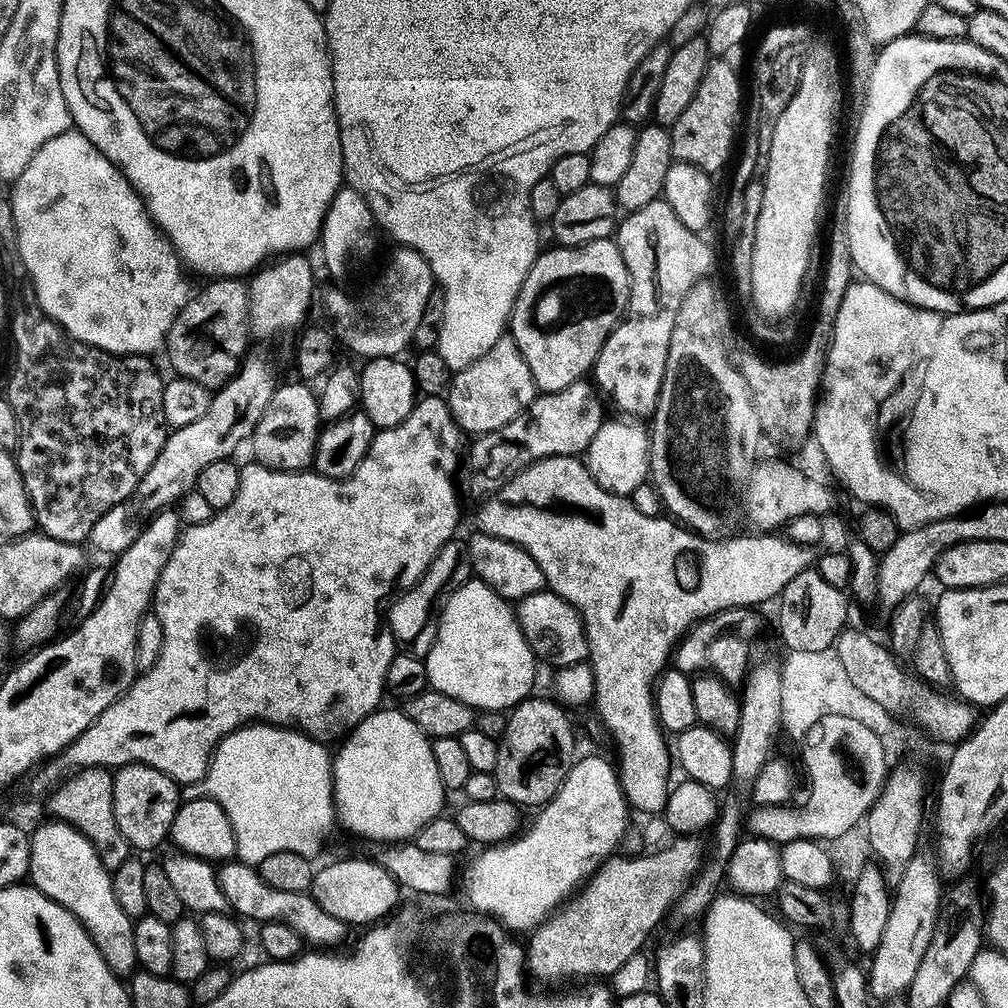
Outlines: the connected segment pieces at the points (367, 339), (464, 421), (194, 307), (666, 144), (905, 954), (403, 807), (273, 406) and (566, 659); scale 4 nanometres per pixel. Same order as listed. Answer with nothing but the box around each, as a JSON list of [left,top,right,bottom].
[[328,246,438,361],[446,338,537,436],[166,278,250,390],[614,39,710,214],[868,854,942,1001],[334,710,446,846],[250,382,322,472],[516,590,589,670]]

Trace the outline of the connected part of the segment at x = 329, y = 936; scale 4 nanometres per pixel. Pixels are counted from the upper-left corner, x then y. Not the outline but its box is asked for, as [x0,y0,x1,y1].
[219,862,350,950]

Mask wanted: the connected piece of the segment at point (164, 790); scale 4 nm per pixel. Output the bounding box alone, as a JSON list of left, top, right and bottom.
[115,764,181,852]

